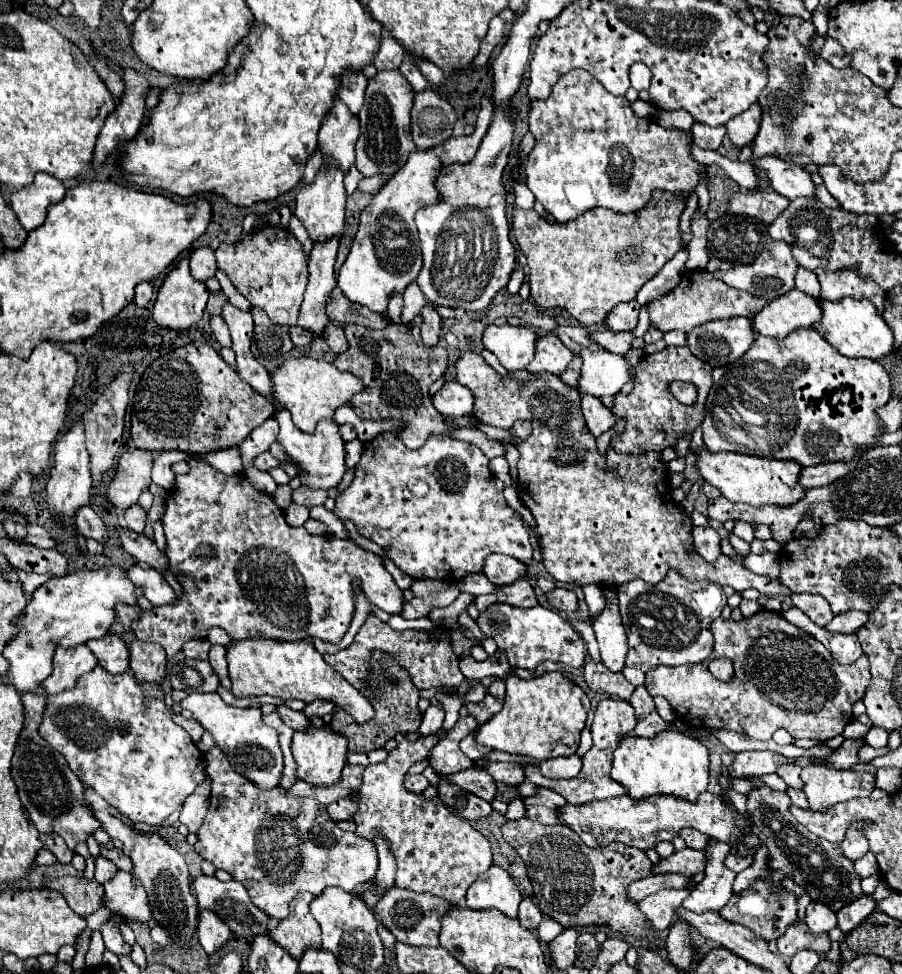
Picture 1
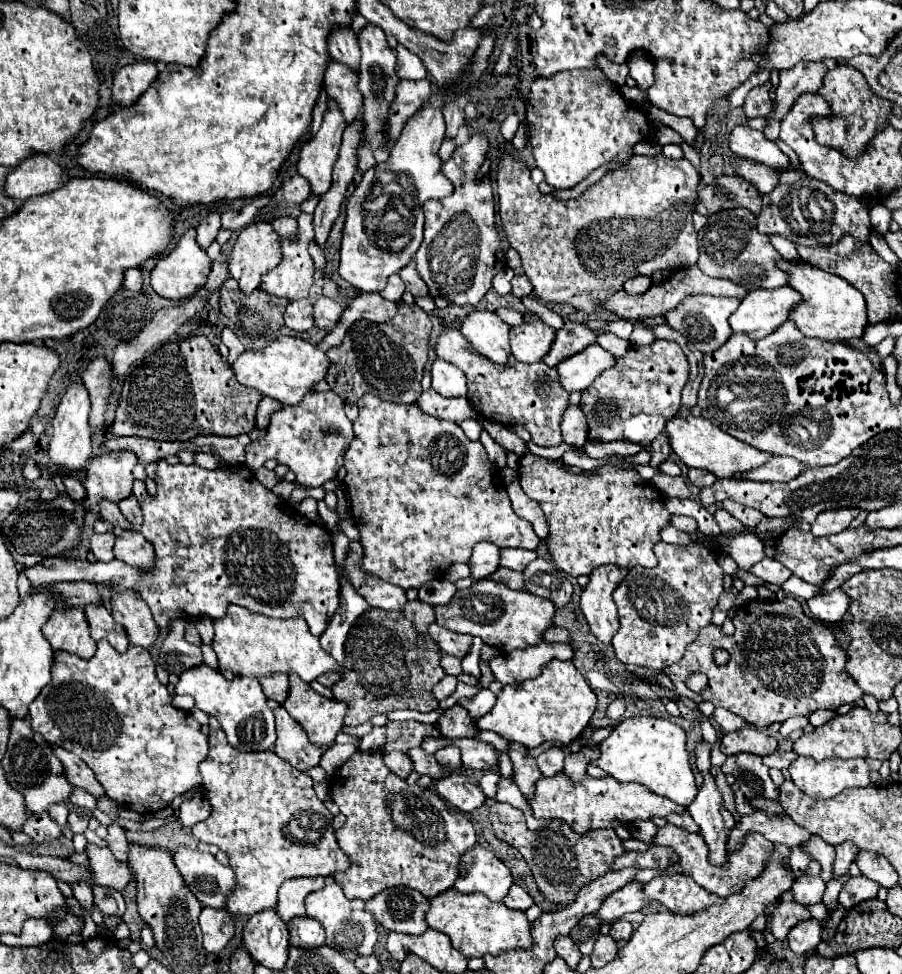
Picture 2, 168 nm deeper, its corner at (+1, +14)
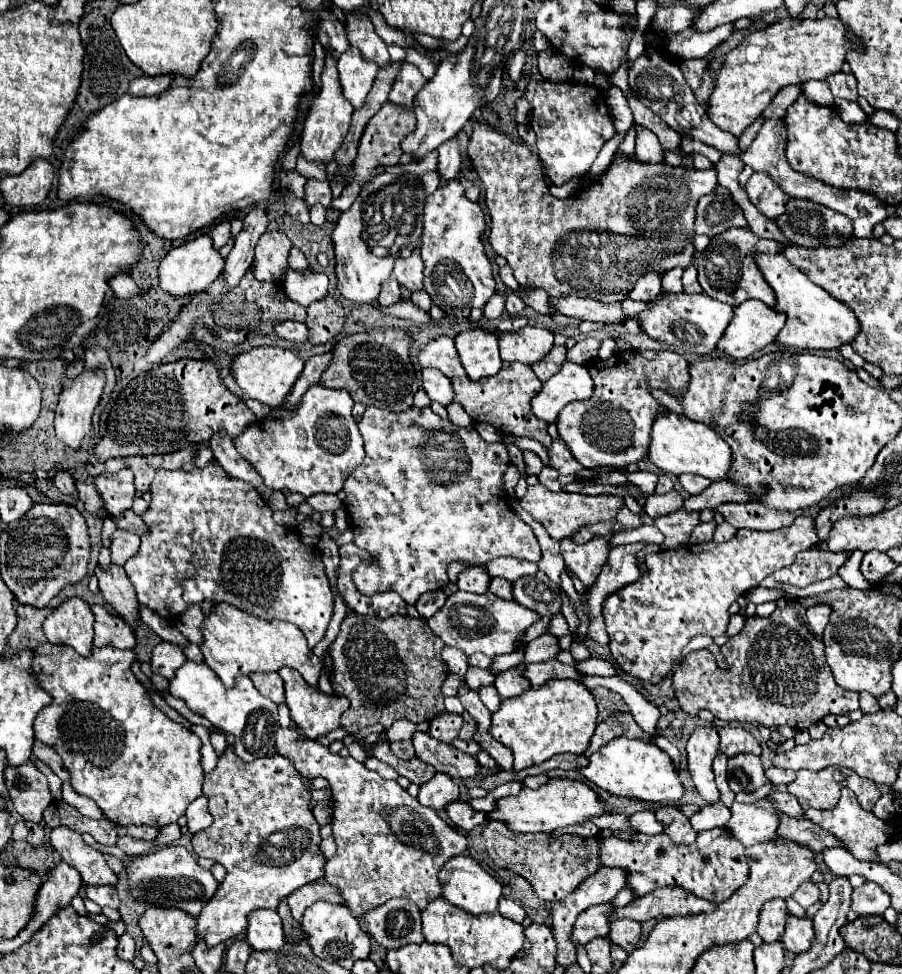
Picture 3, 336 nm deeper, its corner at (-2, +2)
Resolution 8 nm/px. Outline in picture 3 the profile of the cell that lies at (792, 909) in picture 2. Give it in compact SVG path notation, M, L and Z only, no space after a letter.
M773 899L767 901L767 905L763 905L761 909L761 917L759 917L759 927L757 933L761 935L761 939L765 943L775 943L783 939L783 929L787 925L787 917L791 913L787 911L787 905L783 899Z

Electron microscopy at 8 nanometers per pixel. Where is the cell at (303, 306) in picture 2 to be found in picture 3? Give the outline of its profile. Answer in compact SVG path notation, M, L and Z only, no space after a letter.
M283 321L275 327L275 333L281 339L293 341L293 343L305 343L307 341L307 325L297 323L297 321Z

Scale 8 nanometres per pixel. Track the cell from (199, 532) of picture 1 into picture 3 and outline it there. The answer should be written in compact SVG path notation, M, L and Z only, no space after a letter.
M207 465L205 469L193 469L193 471L159 471L151 483L151 503L149 503L149 509L143 513L143 521L145 525L149 527L147 533L141 537L141 549L139 549L139 555L129 559L125 563L125 573L127 577L131 579L135 591L137 591L137 599L141 605L153 609L153 613L159 613L159 617L163 619L177 619L181 617L185 611L187 611L187 605L199 605L203 615L207 617L207 613L213 609L213 605L217 603L229 603L245 613L251 613L255 617L261 617L261 619L283 619L283 621L289 621L293 625L297 625L309 647L315 647L323 637L325 637L325 631L329 627L329 621L333 617L333 607L335 607L335 599L333 599L333 593L329 589L329 581L327 581L327 575L325 575L325 565L323 565L323 559L319 557L319 547L313 547L313 545L303 545L303 541L299 539L299 533L295 529L289 529L289 527L281 527L273 521L273 511L271 507L259 497L259 493L255 491L253 485L241 481L241 479L233 479L229 477L221 467L213 467L213 465Z

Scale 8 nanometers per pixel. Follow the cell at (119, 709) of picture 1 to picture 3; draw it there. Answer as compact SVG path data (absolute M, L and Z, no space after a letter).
M39 645L33 669L39 671L41 685L53 695L53 703L35 717L35 739L59 753L71 773L73 789L91 797L109 821L115 825L151 825L161 829L183 817L189 803L203 795L201 739L155 707L149 689L131 671L135 659L133 651L115 647L93 647L89 657L81 657L69 647Z

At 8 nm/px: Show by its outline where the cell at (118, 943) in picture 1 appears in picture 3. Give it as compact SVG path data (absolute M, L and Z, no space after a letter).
M97 885L97 887L87 887L85 895L95 901L99 907L115 907L119 909L119 897L115 893L115 887L111 885Z

